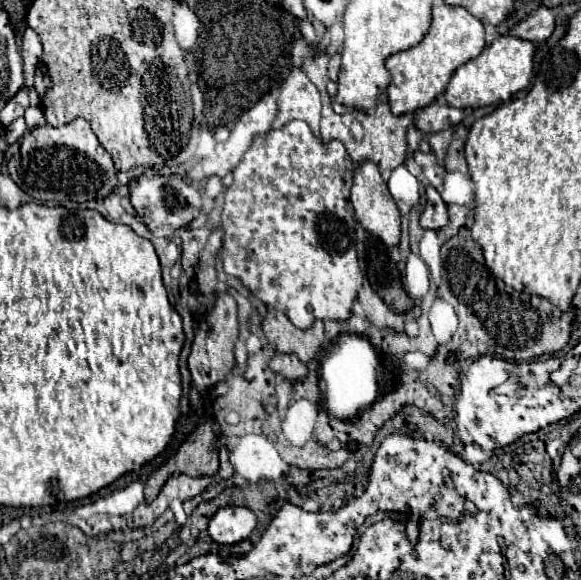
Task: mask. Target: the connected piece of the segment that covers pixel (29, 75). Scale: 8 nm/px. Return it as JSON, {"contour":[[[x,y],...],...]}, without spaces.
{"contour":[[[30,27],[24,29],[22,59],[24,59],[24,79],[26,79],[26,85],[30,89],[30,103],[38,105],[38,93],[32,87],[32,79],[34,79],[36,67],[42,63],[42,41],[40,41],[40,35]]]}

